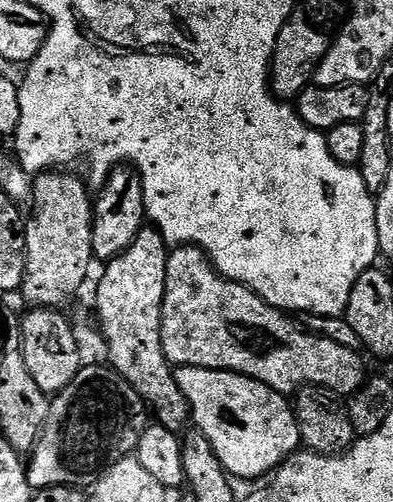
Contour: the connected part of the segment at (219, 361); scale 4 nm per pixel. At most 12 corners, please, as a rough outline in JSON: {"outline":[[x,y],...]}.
{"outline":[[198,246],[167,255],[172,367],[350,396],[364,355],[297,325]]}

